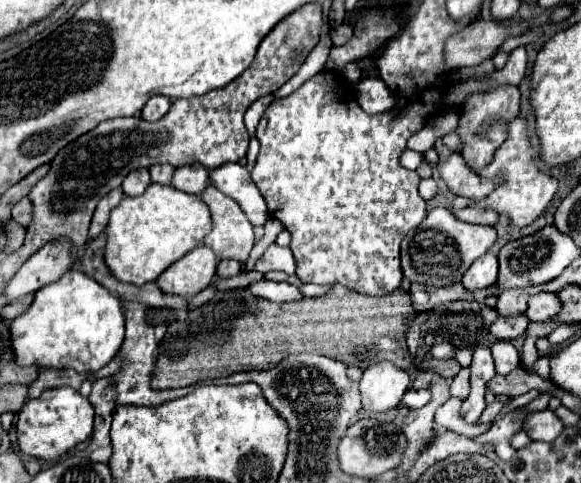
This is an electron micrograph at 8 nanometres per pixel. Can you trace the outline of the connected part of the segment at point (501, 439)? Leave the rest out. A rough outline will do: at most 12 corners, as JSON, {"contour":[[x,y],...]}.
{"contour":[[511,409],[491,423],[481,443],[495,443],[501,461],[511,461],[517,453],[511,437],[523,429],[527,413],[517,417]]}

